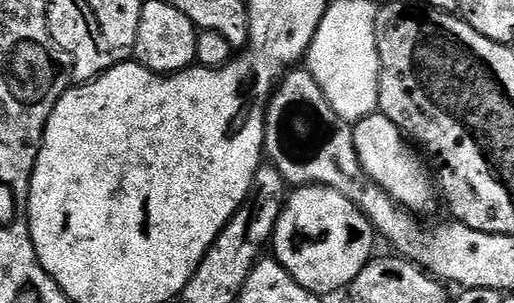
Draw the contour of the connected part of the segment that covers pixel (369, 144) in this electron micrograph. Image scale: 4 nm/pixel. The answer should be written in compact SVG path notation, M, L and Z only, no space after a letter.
M377 112L360 119L352 126L352 135L360 163L364 165L368 177L391 194L401 206L413 212L421 212L420 210L430 209L436 198L438 202L438 190L429 163L385 114Z

